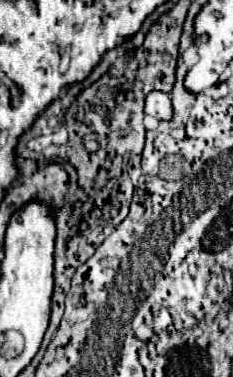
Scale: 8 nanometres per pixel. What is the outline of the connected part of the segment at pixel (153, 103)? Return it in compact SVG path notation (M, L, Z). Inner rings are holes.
M151 91L145 99L145 113L153 115L161 121L171 121L173 119L173 107L171 107L171 97L161 91Z

